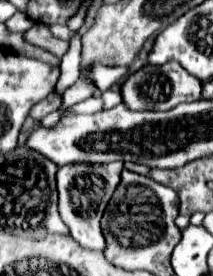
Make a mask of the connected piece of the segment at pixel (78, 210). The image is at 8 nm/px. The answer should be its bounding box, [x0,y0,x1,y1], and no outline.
[56,162,124,250]

